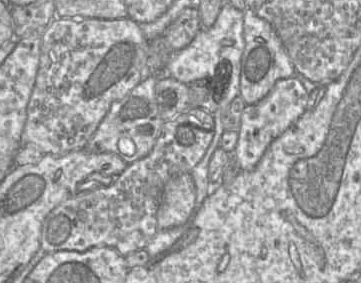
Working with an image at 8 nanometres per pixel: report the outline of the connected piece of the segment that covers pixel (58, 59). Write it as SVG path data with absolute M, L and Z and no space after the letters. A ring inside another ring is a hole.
M56 17L42 34L39 69L22 132L23 146L36 147L43 154L64 154L83 149L111 105L123 99L142 81L148 49L149 40L139 24L129 17L112 20Z

